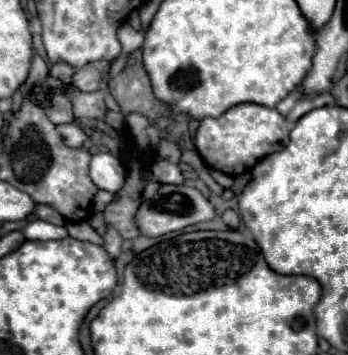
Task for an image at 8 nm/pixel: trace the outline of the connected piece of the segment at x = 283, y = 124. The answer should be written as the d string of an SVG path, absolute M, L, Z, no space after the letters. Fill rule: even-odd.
M243 103L233 105L221 117L203 119L195 135L195 147L207 167L235 177L249 171L259 159L267 157L269 153L281 151L289 143L289 131L291 123L277 109L267 109L255 103ZM223 141L227 141L225 145L229 147L225 149L229 151L223 151Z

